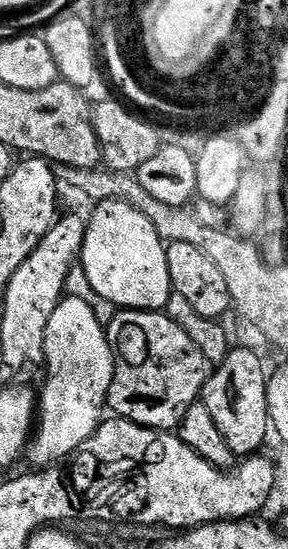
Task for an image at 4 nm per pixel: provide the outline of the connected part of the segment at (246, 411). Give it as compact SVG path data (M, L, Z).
M248 347L229 350L224 363L209 374L208 383L202 392L202 401L214 417L214 425L226 437L226 445L238 457L252 457L270 437L270 422L267 407L267 383L269 372L264 363Z

